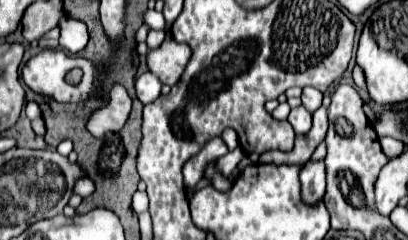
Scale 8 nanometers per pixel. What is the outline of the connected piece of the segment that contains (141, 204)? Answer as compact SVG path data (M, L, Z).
M136 191L136 193L134 193L132 207L134 207L134 211L136 211L138 215L148 211L148 195L146 195L146 191Z

